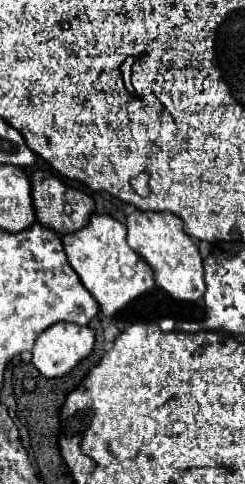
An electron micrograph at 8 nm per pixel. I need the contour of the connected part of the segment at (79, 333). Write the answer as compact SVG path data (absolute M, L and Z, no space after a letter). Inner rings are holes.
M58 322L36 340L32 364L46 378L60 378L90 356L92 350L94 332L88 326Z

